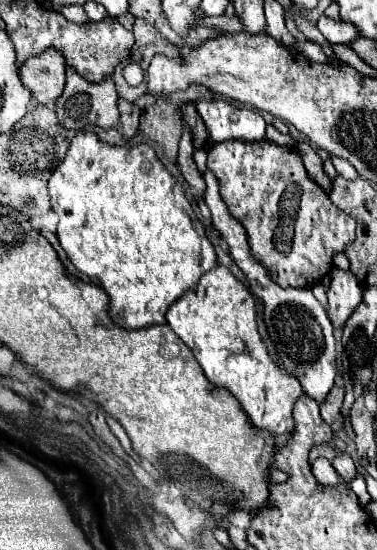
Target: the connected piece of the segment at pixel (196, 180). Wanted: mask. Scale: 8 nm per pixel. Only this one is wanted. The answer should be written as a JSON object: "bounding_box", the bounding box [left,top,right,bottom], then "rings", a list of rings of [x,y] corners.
{"bounding_box":[177,128,205,200],"rings":[[[183,128],[183,136],[179,142],[179,156],[177,156],[177,164],[179,170],[183,174],[183,178],[187,180],[187,184],[195,190],[195,196],[199,200],[203,200],[205,194],[205,182],[203,182],[203,174],[197,170],[195,160],[193,160],[193,144],[191,144],[191,134],[187,128]]]}

